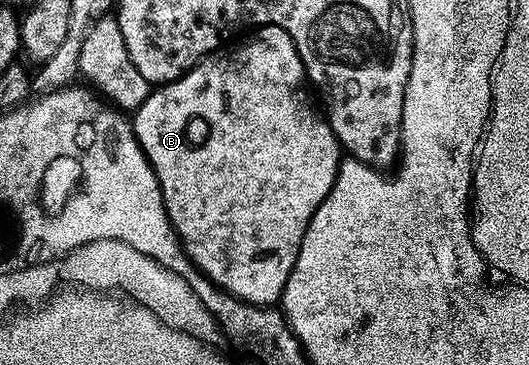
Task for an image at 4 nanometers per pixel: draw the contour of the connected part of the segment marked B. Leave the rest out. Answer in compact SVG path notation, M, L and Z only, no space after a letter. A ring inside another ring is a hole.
M272 23L254 28L250 35L251 40L248 43L239 43L236 47L228 46L226 49L213 51L196 67L185 72L180 79L156 86L146 101L133 111L133 126L139 147L145 153L159 182L159 196L163 198L167 220L171 222L172 232L179 238L179 246L183 248L183 254L188 256L192 265L201 274L206 275L228 295L232 295L242 303L251 303L255 307L275 307L283 298L289 273L293 273L293 265L297 265L297 253L301 249L305 229L309 229L309 221L313 213L317 213L321 201L325 201L329 189L333 189L341 148L324 112L320 110L317 103L315 108L315 103L311 100L312 92L309 90L307 70L303 68L303 62L297 53L297 45L293 45L293 37L289 37L285 29Z

